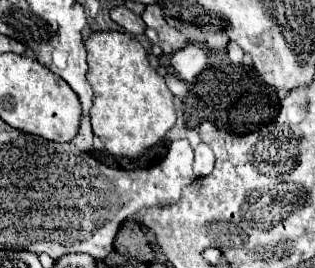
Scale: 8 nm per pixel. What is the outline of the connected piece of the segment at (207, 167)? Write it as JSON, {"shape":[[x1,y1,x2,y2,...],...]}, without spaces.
{"shape":[[200,143,196,147,196,159,194,159,194,173,196,173,196,177,208,175,212,171,212,167,214,167,214,153,204,143]]}

